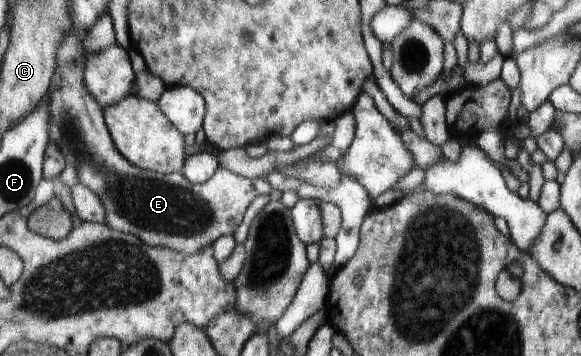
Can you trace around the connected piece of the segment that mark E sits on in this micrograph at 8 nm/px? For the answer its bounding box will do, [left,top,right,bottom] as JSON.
[48,30,271,254]

